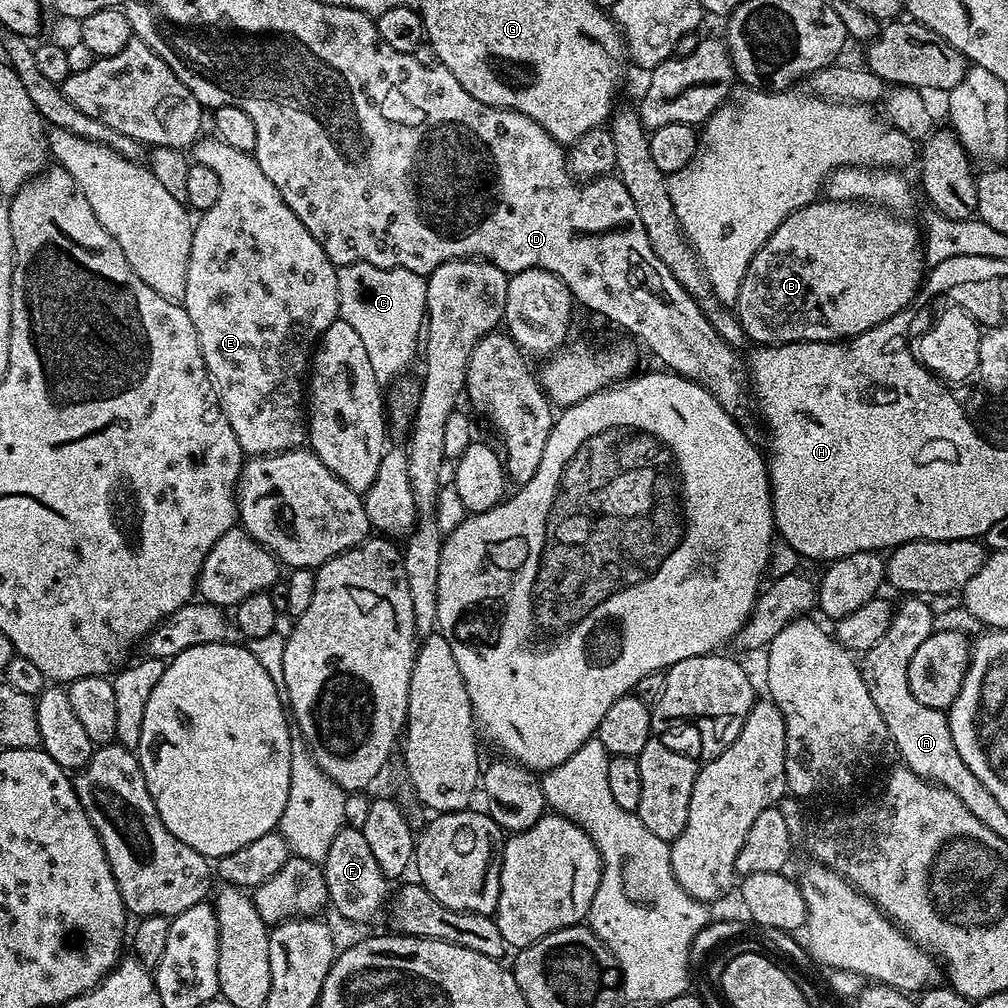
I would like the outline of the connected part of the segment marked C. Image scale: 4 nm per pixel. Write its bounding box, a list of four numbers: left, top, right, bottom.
[337,264,428,386]

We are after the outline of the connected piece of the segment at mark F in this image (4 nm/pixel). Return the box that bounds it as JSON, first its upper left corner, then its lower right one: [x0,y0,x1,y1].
[322,827,390,924]

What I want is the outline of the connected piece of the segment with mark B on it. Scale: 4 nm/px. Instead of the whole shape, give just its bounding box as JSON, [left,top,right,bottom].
[734,198,926,346]

